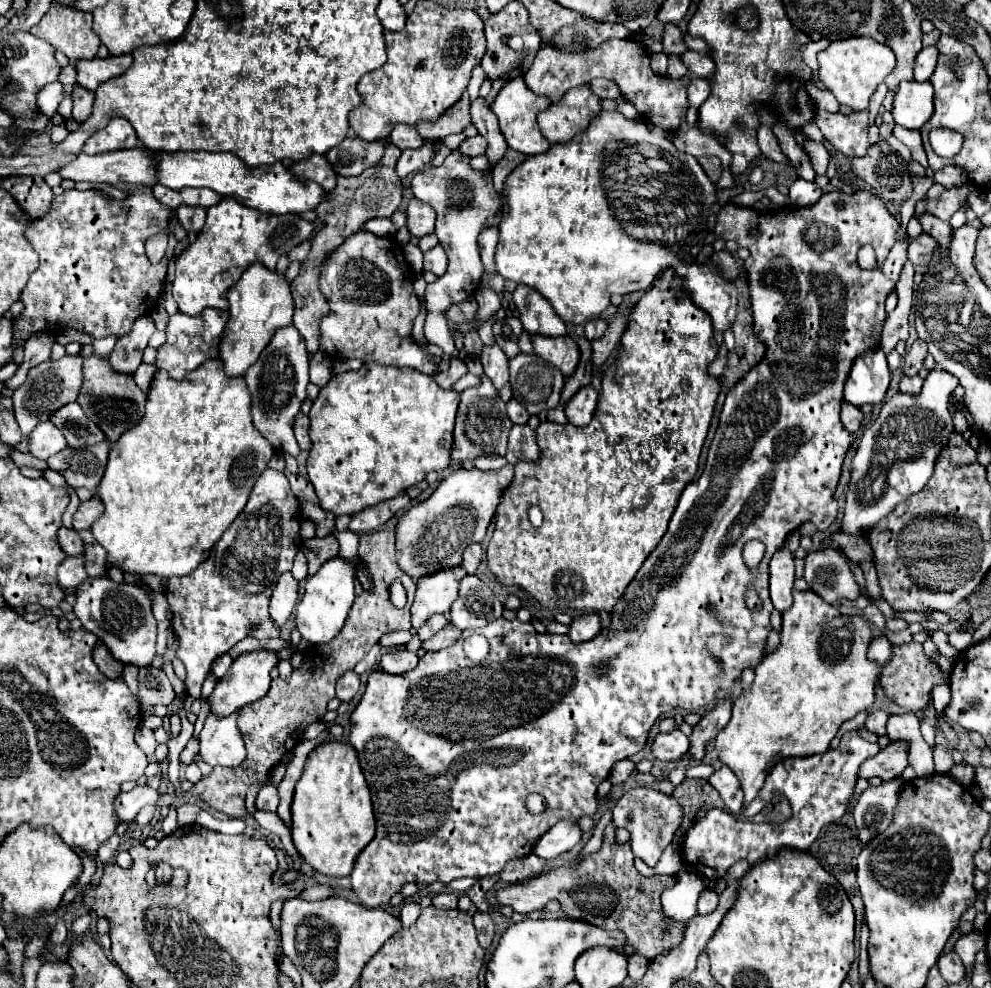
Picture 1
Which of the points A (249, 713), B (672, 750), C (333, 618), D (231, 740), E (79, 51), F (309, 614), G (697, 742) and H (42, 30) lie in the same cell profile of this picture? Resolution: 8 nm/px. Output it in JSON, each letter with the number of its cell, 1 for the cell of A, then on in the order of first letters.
{"A":1,"B":2,"C":3,"D":4,"E":5,"F":3,"G":6,"H":5}

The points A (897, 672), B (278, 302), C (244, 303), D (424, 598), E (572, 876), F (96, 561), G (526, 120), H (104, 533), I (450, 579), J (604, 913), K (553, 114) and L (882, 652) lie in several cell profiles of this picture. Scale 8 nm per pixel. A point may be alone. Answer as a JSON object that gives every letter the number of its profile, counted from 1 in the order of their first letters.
{"A":1,"B":2,"C":2,"D":3,"E":4,"F":5,"G":6,"H":7,"I":3,"J":4,"K":8,"L":9}

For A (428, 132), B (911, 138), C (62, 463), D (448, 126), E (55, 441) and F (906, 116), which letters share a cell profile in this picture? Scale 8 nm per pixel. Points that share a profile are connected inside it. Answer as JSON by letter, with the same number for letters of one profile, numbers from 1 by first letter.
{"A":1,"B":2,"C":3,"D":1,"E":4,"F":5}

